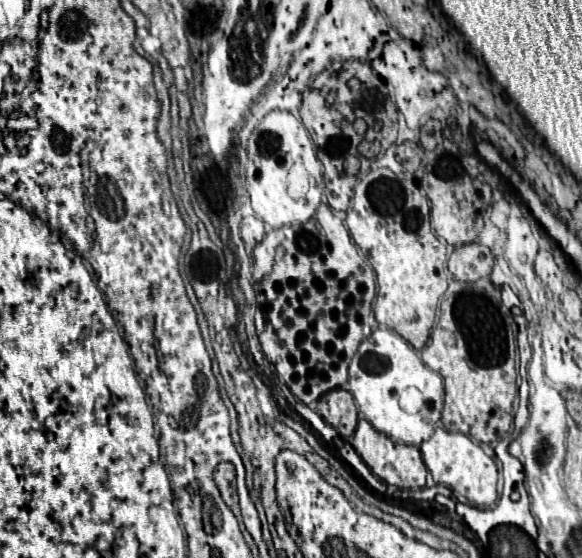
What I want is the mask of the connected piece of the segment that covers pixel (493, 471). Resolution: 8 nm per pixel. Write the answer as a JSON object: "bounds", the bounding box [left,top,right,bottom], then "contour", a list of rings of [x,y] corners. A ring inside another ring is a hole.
{"bounds":[420,428,498,506],"contour":[[[438,428],[426,442],[420,446],[424,464],[434,480],[442,486],[448,486],[458,498],[466,500],[472,506],[492,506],[498,500],[498,466],[496,460],[486,456],[478,442],[462,432],[448,432],[446,428]]]}

